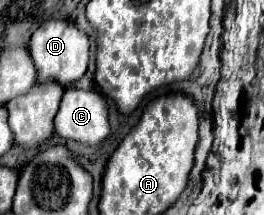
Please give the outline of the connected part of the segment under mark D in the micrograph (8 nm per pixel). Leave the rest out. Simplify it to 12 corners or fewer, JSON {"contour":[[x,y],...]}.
{"contour":[[46,20],[28,50],[38,82],[70,86],[86,72],[90,36]]}

